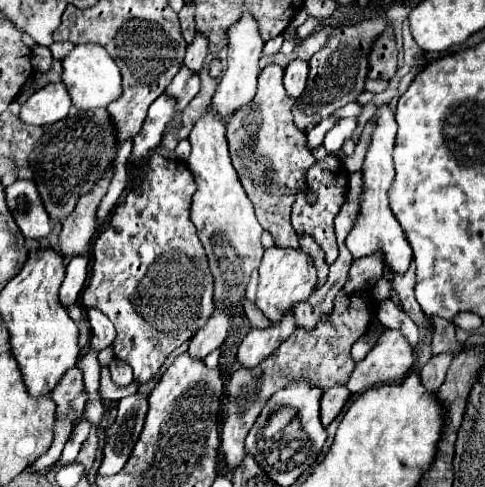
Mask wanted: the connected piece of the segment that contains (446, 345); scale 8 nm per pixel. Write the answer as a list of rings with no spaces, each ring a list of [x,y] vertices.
[[[432,316],[430,318],[432,326],[434,326],[434,336],[432,336],[432,354],[440,354],[440,352],[452,352],[452,350],[462,350],[462,346],[458,344],[456,336],[454,336],[454,324],[450,320],[442,320]]]

